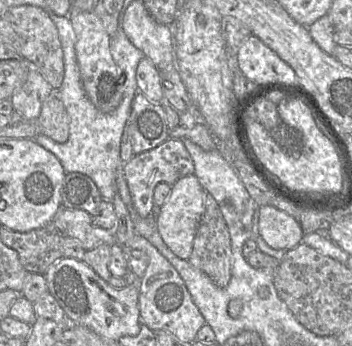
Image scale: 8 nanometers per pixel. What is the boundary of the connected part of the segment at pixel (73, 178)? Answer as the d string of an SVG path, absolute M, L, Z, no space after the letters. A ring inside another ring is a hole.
M80 172L66 174L61 189L64 208L80 209L93 215L102 199L98 187L89 176Z

